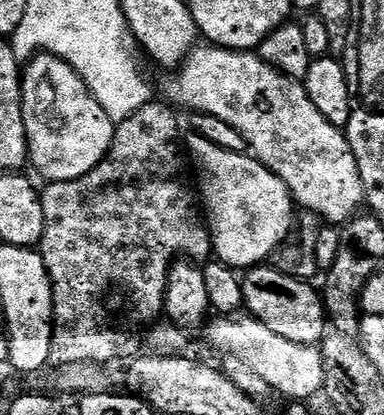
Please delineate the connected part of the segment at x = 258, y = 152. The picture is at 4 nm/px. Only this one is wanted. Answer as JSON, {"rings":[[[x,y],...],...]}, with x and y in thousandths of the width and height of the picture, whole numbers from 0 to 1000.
{"rings":[[[505,116],[474,147],[469,166],[443,183],[451,188],[430,205],[427,241],[453,255],[474,253],[477,260],[492,263],[490,267],[560,277],[560,287],[581,287],[581,296],[612,306],[612,316],[633,325],[646,366],[753,453],[753,472],[792,511],[815,513],[833,523],[839,535],[867,547],[896,545],[898,535],[932,520],[953,492],[951,443],[935,422],[909,333],[891,313],[852,296],[841,277],[831,277],[831,265],[823,263],[820,248],[810,248],[810,229],[799,229],[792,202],[716,171],[716,161],[685,152],[685,142],[667,125],[523,116]]]}

